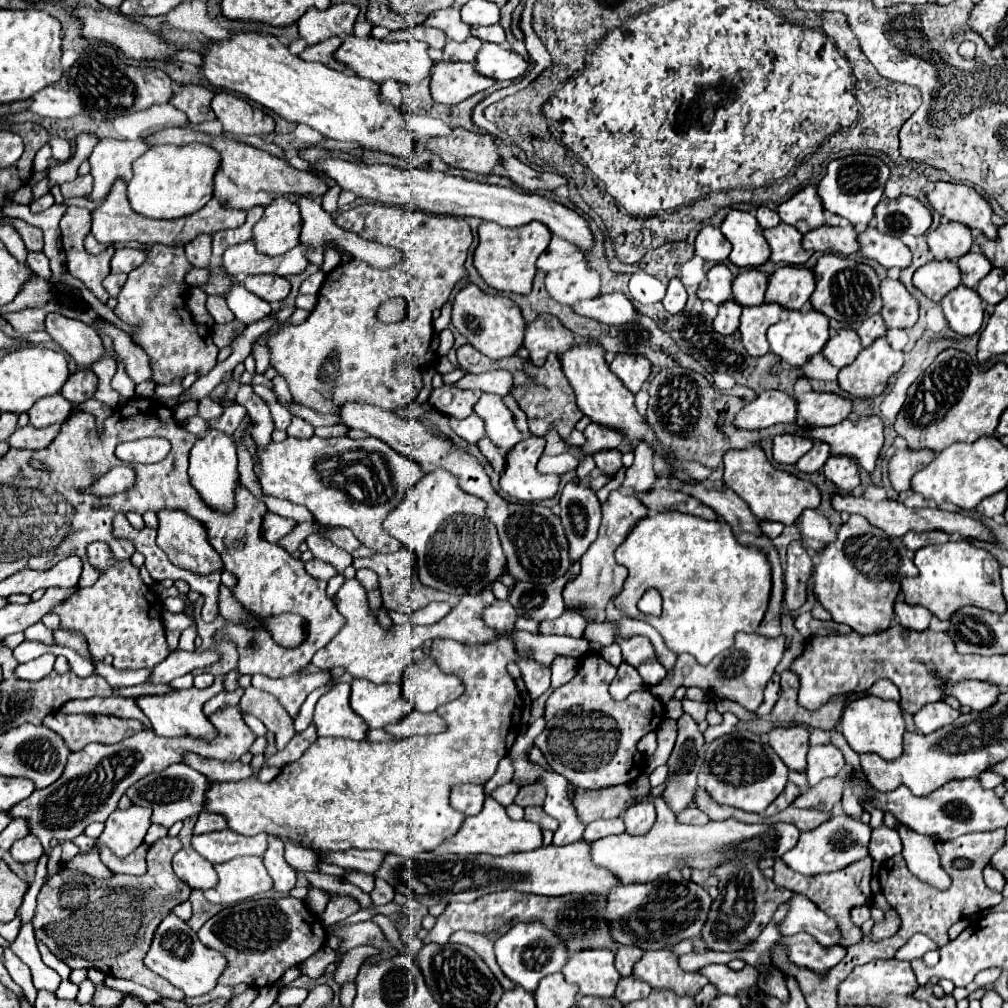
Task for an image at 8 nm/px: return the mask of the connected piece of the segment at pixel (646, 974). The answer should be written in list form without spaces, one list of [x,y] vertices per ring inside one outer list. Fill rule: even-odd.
[[[670,948],[646,952],[636,962],[634,976],[648,982],[654,990],[672,990],[676,996],[694,996],[708,984],[708,978],[684,972]]]

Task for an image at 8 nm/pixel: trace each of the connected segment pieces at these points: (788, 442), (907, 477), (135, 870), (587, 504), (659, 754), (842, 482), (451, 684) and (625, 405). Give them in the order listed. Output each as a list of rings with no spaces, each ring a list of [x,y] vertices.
[[[778,434],[774,436],[774,458],[782,464],[796,464],[814,442],[810,438],[800,438],[796,434]]]
[[[908,448],[898,450],[888,466],[892,486],[898,492],[910,490],[912,476],[918,470],[922,470],[924,466],[928,466],[928,462],[932,462],[932,458],[936,458],[936,454],[938,452],[934,452],[934,450],[908,450]]]
[[[142,844],[132,854],[128,854],[126,858],[118,858],[106,846],[102,846],[100,848],[100,858],[114,874],[136,874],[136,876],[140,876],[140,874],[146,872],[148,848],[150,848],[148,844]]]
[[[570,480],[562,490],[560,508],[560,520],[570,542],[570,558],[576,562],[598,536],[600,500],[586,482]]]
[[[667,718],[662,722],[662,726],[656,730],[658,747],[656,752],[652,754],[647,760],[647,769],[644,775],[649,776],[652,770],[658,768],[658,766],[666,764],[668,756],[672,752],[672,746],[674,746],[677,737],[677,721]]]
[[[830,456],[824,464],[824,474],[830,482],[834,482],[840,492],[852,492],[860,484],[858,466],[856,462],[852,462],[852,458]]]
[[[430,656],[420,662],[410,662],[402,676],[402,696],[420,712],[434,712],[462,692],[462,682],[452,674],[444,674]]]
[[[580,342],[580,344],[572,346],[572,350],[566,350],[560,356],[564,376],[568,378],[570,386],[574,388],[576,404],[592,422],[618,428],[620,432],[630,436],[632,446],[636,446],[638,440],[648,440],[654,446],[654,450],[662,450],[656,444],[654,432],[650,430],[646,420],[638,414],[638,410],[634,406],[634,394],[616,378],[616,374],[612,374],[612,370],[608,370],[604,356],[606,356],[606,350],[602,346],[596,346],[596,342]]]

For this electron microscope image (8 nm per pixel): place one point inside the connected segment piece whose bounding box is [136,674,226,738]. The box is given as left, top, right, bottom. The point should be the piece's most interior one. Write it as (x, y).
(179, 713)

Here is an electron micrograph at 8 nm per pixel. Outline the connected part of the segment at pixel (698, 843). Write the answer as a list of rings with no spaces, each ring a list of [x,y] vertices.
[[[660,796],[653,798],[656,804],[656,824],[644,836],[606,836],[594,840],[592,846],[592,862],[596,866],[604,866],[616,874],[620,884],[636,884],[636,882],[652,882],[670,870],[678,868],[696,868],[696,870],[712,870],[722,866],[724,862],[738,860],[738,862],[758,862],[764,858],[778,858],[790,848],[796,846],[800,830],[794,824],[778,822],[778,824],[744,824],[738,820],[724,820],[724,822],[708,822],[706,826],[688,826],[680,824],[672,810]]]

